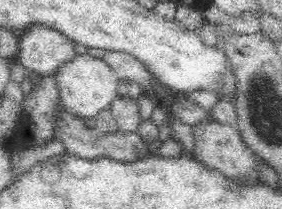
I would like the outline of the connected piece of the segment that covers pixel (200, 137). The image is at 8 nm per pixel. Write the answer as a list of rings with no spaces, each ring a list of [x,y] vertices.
[[[212,119],[205,123],[197,123],[191,125],[191,136],[193,139],[193,154],[192,156],[215,170],[219,170],[222,174],[229,178],[248,178],[257,179],[255,175],[255,166],[257,166],[258,158],[253,156],[251,151],[242,141],[239,131],[235,126],[221,124]]]

